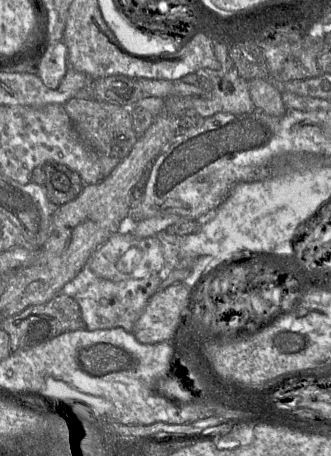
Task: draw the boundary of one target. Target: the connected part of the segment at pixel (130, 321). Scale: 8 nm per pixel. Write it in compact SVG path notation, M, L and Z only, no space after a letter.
M85 266L64 286L62 292L73 295L80 306L88 331L123 328L132 332L148 300L159 290L162 281L163 273L153 273L141 279L111 281L97 277Z

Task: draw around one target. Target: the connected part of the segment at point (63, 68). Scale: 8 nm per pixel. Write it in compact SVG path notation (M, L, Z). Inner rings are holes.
M63 41L50 42L46 52L38 61L38 76L43 83L56 89L69 69L68 50Z

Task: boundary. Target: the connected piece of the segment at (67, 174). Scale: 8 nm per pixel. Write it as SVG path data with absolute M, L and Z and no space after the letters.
M45 162L35 167L30 181L44 185L48 198L55 206L74 200L85 187L76 171L56 162Z

